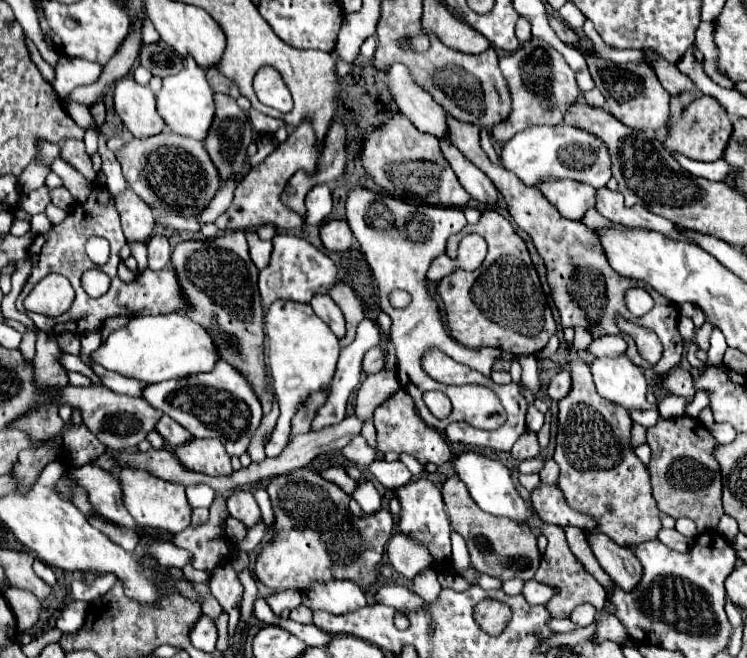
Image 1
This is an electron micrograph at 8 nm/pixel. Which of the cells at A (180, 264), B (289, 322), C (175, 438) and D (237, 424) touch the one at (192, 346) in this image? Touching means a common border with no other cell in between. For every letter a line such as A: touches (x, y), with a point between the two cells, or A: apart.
A: touches (204, 330)
B: apart
C: apart
D: touches (204, 371)

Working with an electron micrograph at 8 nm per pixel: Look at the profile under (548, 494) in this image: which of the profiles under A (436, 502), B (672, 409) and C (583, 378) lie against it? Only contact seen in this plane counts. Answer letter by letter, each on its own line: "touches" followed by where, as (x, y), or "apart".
A: apart
B: apart
C: touches (576, 510)

